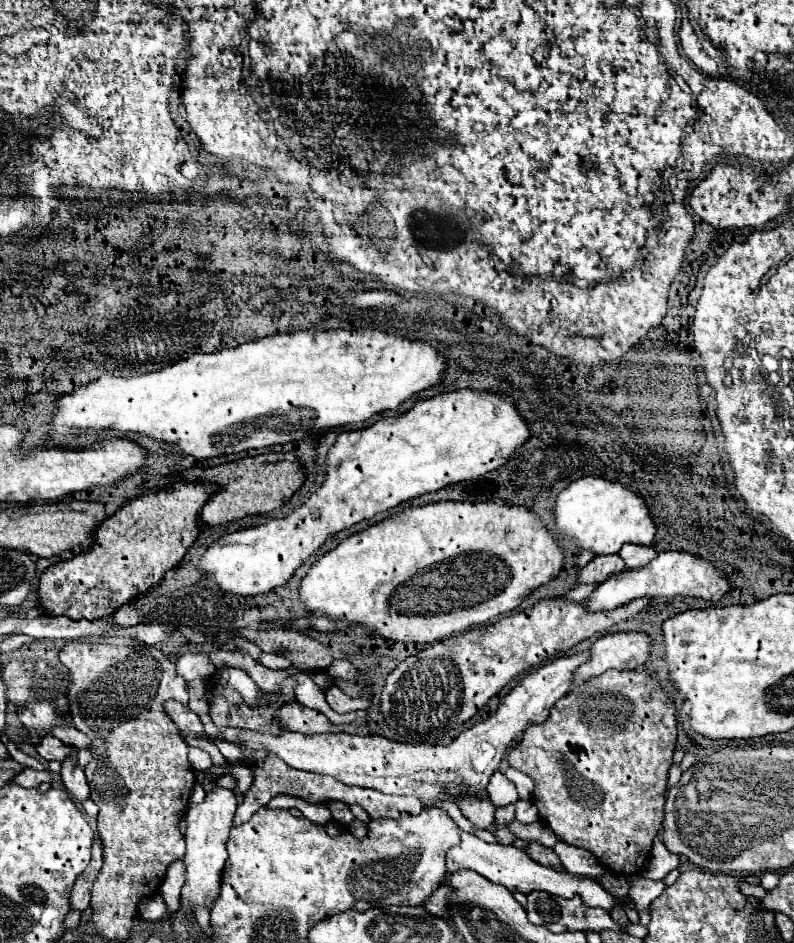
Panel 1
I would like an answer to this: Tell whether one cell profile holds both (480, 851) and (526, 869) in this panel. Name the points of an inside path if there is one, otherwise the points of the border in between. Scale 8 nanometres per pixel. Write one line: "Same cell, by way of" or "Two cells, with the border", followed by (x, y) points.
Same cell, by way of (503, 862)

